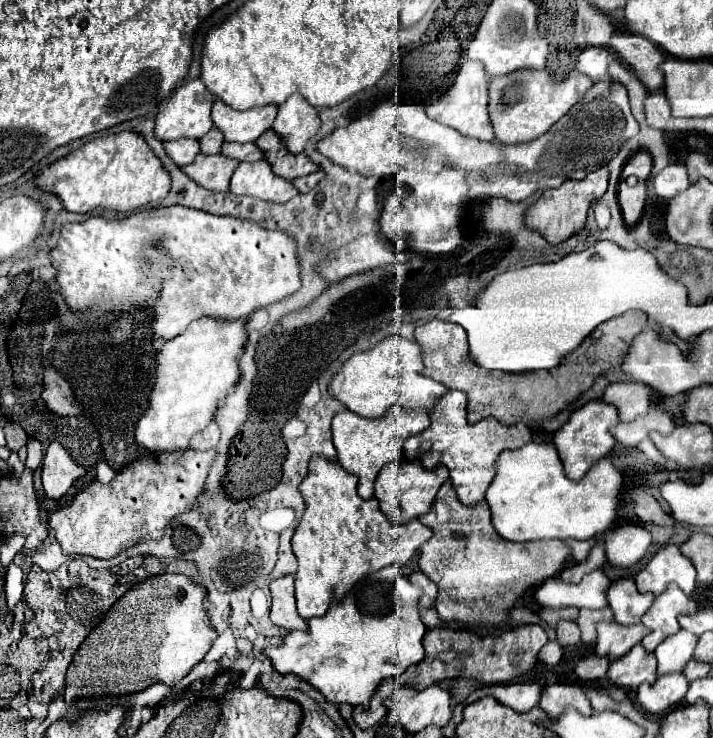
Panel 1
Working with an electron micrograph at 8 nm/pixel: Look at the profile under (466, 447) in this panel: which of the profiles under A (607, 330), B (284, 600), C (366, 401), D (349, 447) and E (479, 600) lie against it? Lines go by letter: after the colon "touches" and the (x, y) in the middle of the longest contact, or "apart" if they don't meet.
A: touches (484, 417)
B: apart
C: touches (439, 399)
D: touches (420, 431)
E: touches (459, 499)

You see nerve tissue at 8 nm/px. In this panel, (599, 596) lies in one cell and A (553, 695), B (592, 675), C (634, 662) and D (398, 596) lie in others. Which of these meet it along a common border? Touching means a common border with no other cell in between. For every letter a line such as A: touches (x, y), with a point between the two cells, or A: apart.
A: apart
B: apart
C: apart
D: apart

